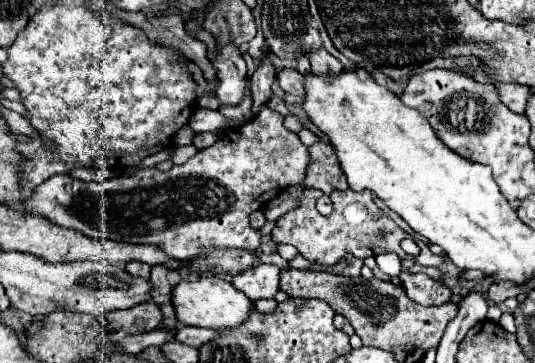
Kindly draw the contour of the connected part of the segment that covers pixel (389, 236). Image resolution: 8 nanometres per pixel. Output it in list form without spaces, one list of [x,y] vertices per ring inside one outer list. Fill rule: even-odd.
[[[303,189],[303,195],[299,199],[299,207],[287,211],[285,215],[281,215],[275,221],[275,227],[271,231],[273,241],[293,245],[293,247],[297,247],[297,251],[305,259],[309,259],[311,263],[321,263],[321,265],[335,265],[347,253],[351,253],[359,259],[367,259],[367,257],[375,257],[385,251],[395,251],[401,259],[413,259],[419,265],[439,267],[445,261],[443,255],[433,255],[429,251],[427,243],[425,245],[421,243],[423,249],[417,257],[407,255],[399,243],[401,243],[401,239],[405,239],[409,235],[401,227],[397,227],[393,219],[383,215],[383,211],[373,203],[371,191],[361,191],[361,193],[355,193],[351,189],[333,191],[331,193],[333,213],[327,217],[315,209],[315,201],[319,197],[321,197],[319,189]],[[379,237],[383,237],[383,239],[379,239]]]

